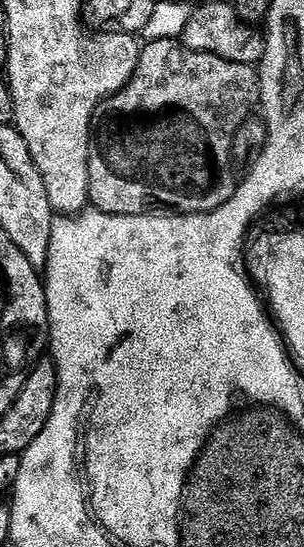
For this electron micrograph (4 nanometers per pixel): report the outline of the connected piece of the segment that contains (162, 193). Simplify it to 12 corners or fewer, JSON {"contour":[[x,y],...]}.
{"contour":[[159,39],[97,119],[107,215],[209,213],[252,64]]}

